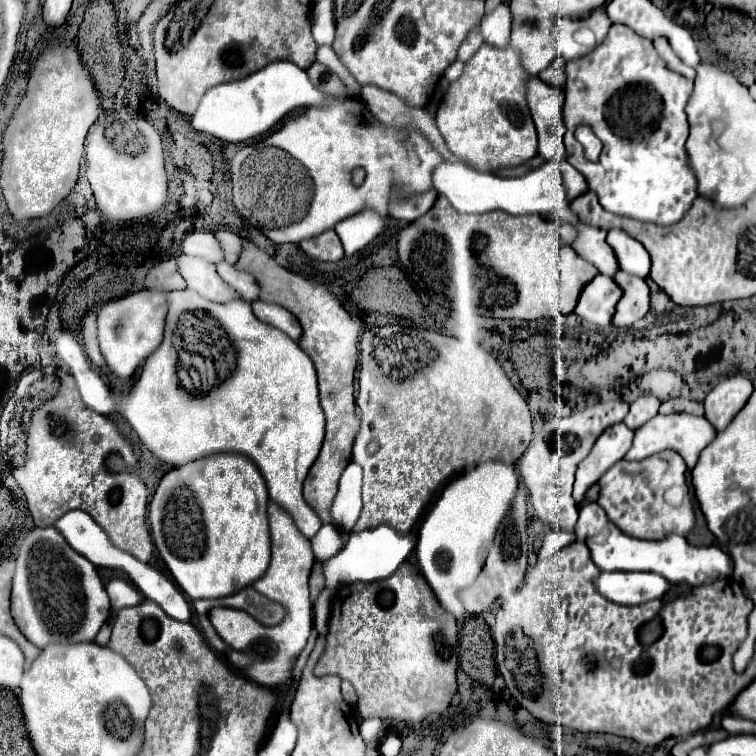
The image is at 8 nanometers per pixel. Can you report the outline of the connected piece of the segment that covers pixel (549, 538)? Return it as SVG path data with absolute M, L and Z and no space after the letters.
M550 531L544 539L546 545L568 545L574 541L572 533L564 533L564 531Z

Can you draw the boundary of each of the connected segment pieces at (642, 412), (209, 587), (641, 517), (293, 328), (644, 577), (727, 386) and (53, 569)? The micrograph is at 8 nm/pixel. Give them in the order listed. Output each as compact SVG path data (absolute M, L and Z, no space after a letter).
M652 395L638 397L634 403L630 403L630 411L624 417L624 425L630 429L638 429L658 413L658 407L660 407L660 401L656 397Z
M214 453L162 477L148 511L152 539L174 581L192 601L236 593L268 569L266 505L266 483L256 465L240 453Z
M662 451L638 461L620 459L598 481L598 505L626 535L638 539L662 539L668 533L686 537L694 527L694 509L686 485L686 463L676 451Z
M256 299L256 301L252 301L252 311L254 311L254 315L256 315L262 323L268 323L268 325L272 325L272 327L284 331L284 333L290 335L294 341L300 339L300 335L302 335L300 323L298 323L298 319L296 319L290 311L286 311L284 307L276 305L276 303L266 303L266 301Z
M616 571L616 573L602 573L596 579L596 589L614 603L638 605L664 597L672 589L672 583L668 583L658 573Z
M732 375L722 379L708 395L704 403L704 417L716 427L716 431L722 431L728 427L728 423L736 417L740 407L748 401L748 395L752 395L754 387L750 379L744 375Z
M34 527L20 545L12 583L12 617L22 635L40 649L48 643L94 641L108 611L110 601L96 567L76 553L56 527Z

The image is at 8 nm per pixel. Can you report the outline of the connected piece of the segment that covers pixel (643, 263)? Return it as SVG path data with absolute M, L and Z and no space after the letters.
M612 229L608 231L606 243L612 247L620 271L626 271L630 275L636 277L648 277L650 273L650 255L644 249L644 245L640 245L636 239L632 239L626 231L622 229Z

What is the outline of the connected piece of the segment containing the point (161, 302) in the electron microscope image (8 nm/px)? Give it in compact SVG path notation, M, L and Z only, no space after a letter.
M136 291L120 299L112 299L98 309L98 341L108 369L120 377L130 379L134 371L146 361L152 351L162 343L166 319L166 293Z

